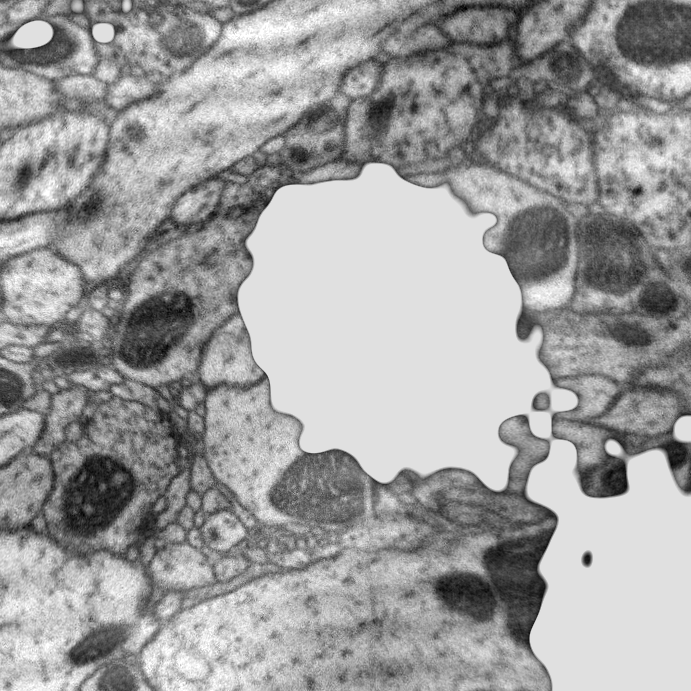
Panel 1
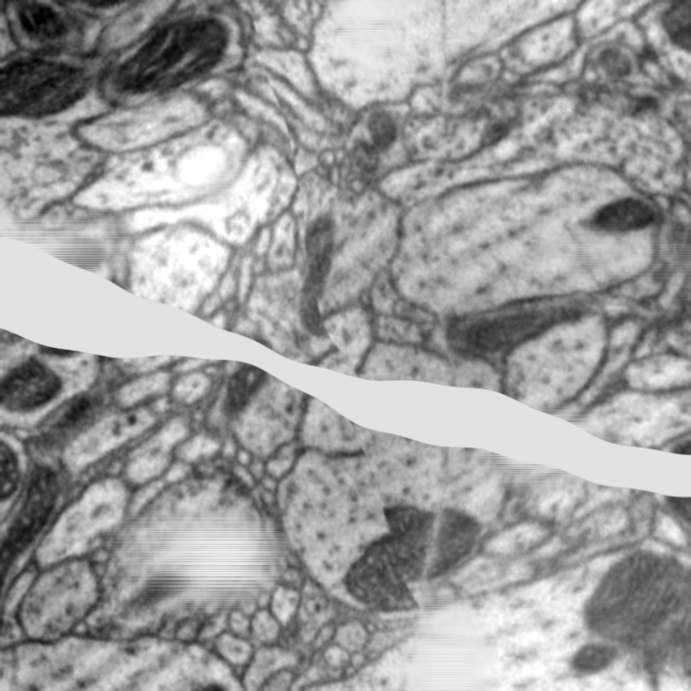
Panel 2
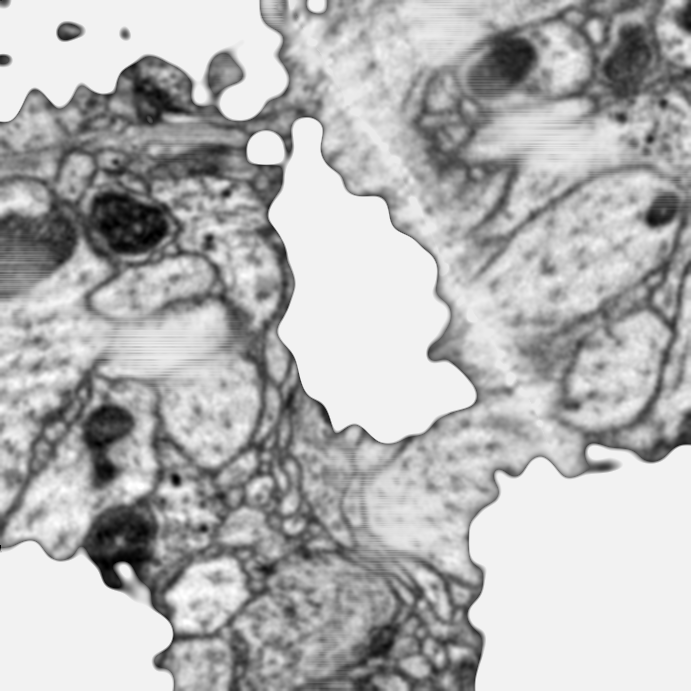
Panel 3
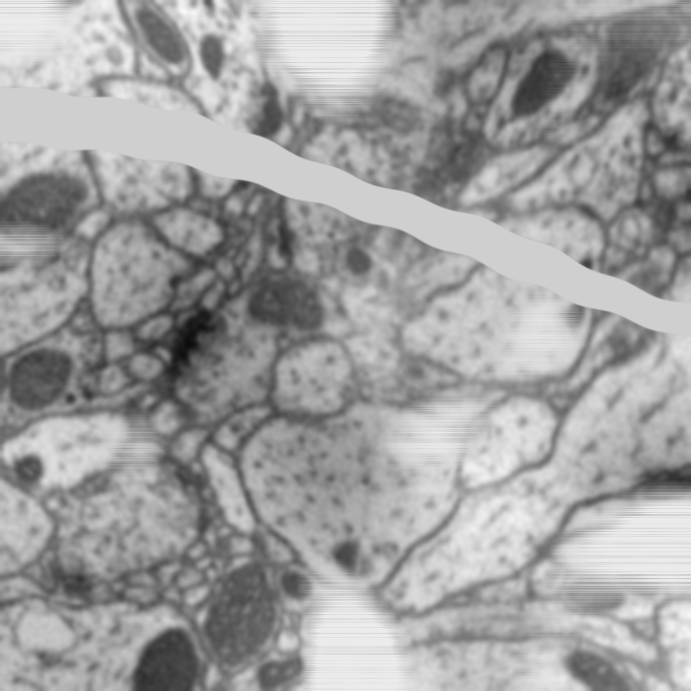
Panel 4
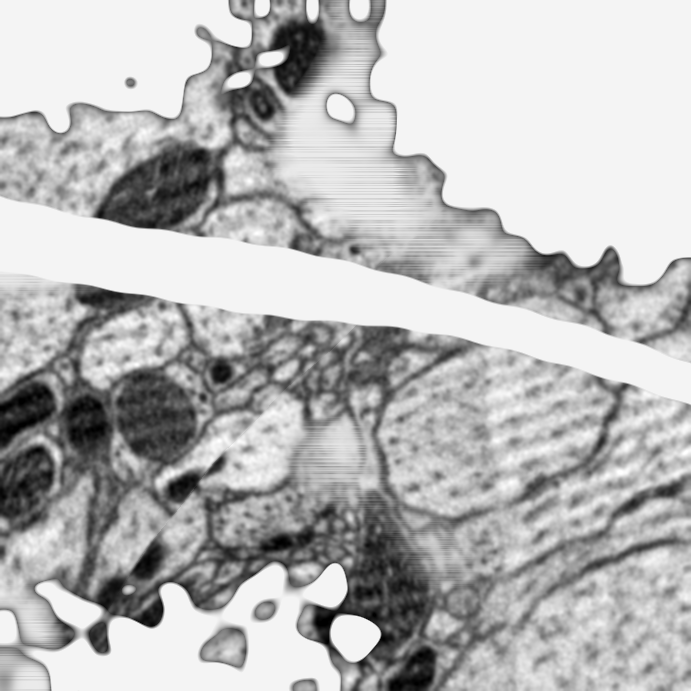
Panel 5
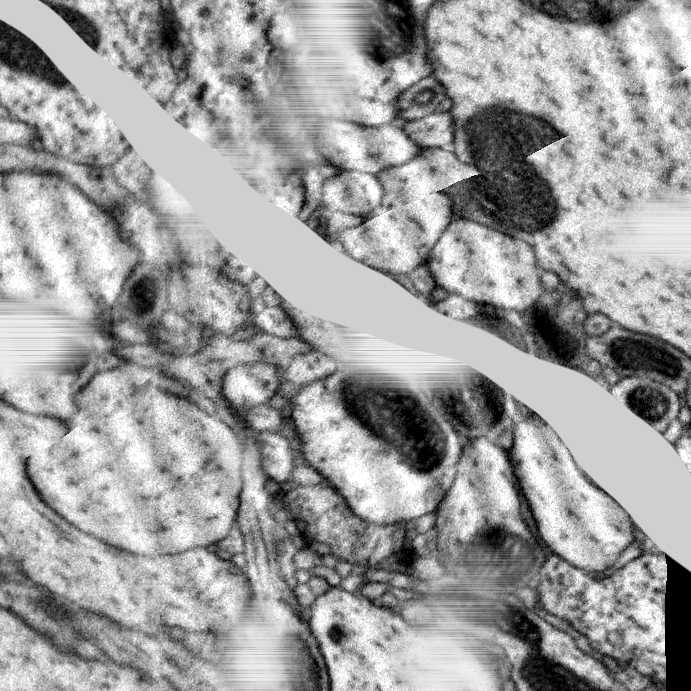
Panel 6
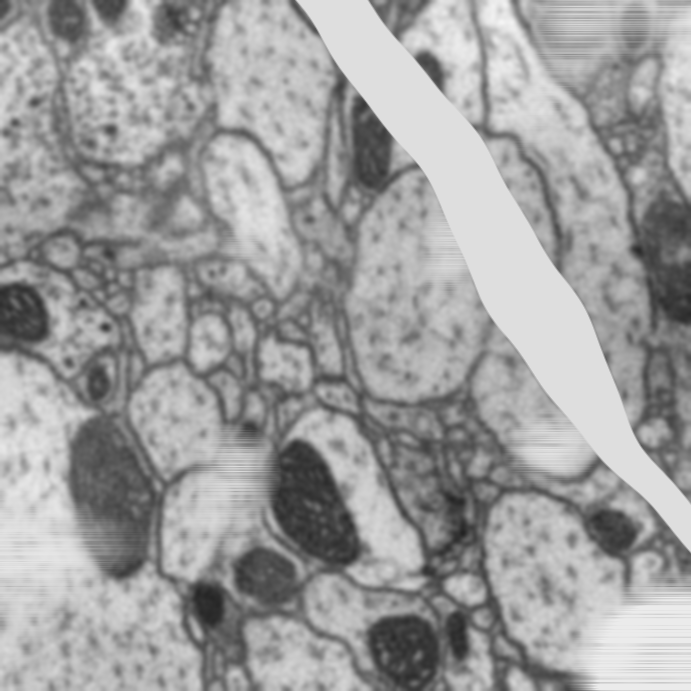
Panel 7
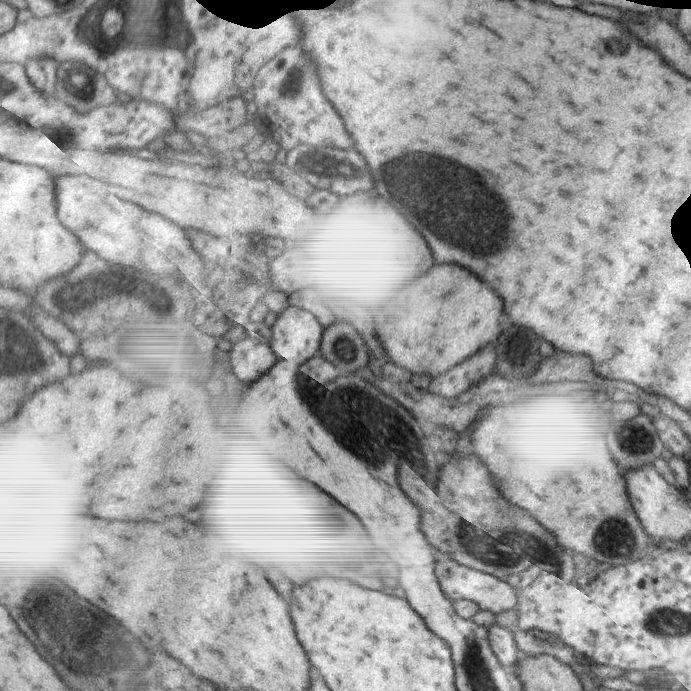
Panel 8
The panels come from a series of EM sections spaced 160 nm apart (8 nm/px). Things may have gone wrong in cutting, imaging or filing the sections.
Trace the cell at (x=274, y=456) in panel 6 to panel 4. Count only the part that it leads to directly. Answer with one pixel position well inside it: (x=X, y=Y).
(x=231, y=499)

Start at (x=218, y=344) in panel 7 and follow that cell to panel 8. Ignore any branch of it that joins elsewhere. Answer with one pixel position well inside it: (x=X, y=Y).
(x=290, y=271)

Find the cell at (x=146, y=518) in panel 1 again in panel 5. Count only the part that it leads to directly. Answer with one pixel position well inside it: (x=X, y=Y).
(x=238, y=526)

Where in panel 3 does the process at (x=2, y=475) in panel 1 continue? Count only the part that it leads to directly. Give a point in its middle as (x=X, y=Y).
(x=194, y=675)

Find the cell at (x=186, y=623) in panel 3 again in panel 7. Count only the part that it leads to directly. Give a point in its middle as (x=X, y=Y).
(x=327, y=494)

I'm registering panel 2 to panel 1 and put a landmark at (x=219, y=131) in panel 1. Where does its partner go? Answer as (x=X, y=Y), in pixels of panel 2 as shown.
(x=309, y=101)

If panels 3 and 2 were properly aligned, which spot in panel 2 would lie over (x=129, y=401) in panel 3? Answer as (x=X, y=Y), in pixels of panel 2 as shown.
(x=131, y=221)

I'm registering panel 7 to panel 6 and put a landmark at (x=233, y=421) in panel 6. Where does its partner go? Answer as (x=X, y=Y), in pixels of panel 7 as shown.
(x=344, y=386)

